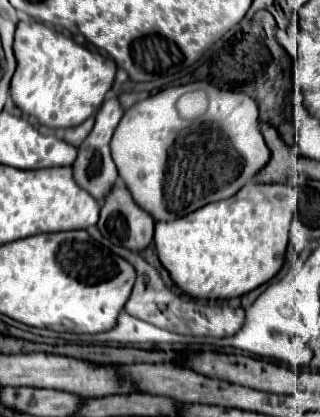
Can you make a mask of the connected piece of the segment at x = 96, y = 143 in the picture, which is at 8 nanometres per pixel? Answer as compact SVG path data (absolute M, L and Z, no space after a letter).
M110 97L104 101L104 105L100 107L100 111L96 113L96 125L92 129L92 133L88 135L88 139L80 145L78 149L78 159L74 161L72 169L74 169L74 179L76 183L86 189L88 193L92 193L94 199L102 199L104 193L118 181L118 169L112 161L112 155L110 155L110 141L112 141L112 135L120 123L124 115L124 109L120 105L120 101L116 97Z

